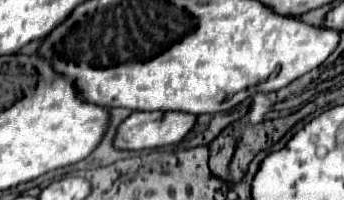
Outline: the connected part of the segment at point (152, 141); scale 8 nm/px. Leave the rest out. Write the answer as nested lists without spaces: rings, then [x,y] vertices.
[[[132,112],[118,128],[114,144],[126,150],[153,150],[180,143],[198,118],[184,112]]]

